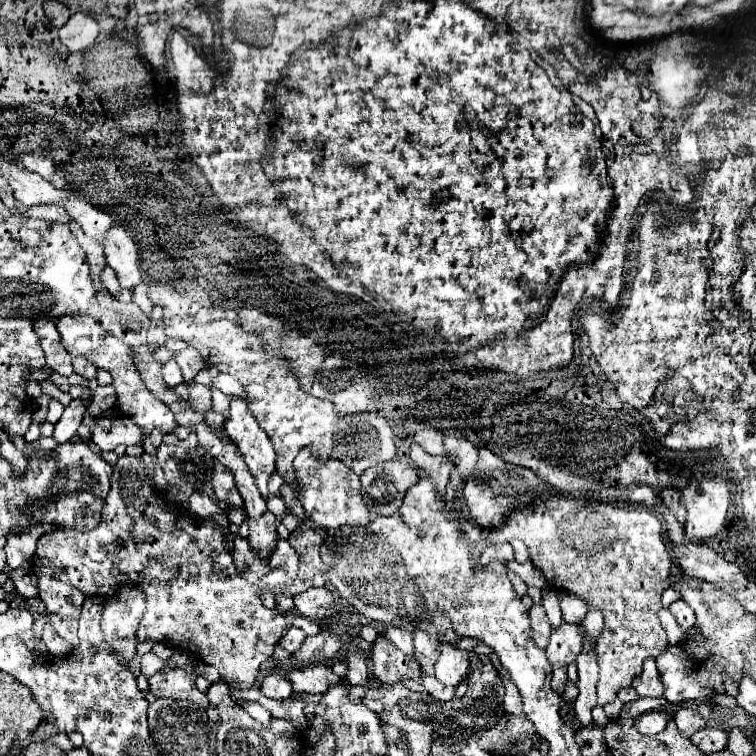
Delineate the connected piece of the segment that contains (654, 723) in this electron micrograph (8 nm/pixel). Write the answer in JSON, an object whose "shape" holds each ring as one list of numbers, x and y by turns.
{"shape":[[656,711,644,713,644,715,640,715,640,717,636,719,636,727,638,727,640,733,656,735,656,733,660,733,660,731,666,727,666,723,668,723,670,717,672,717,672,715,668,715,668,713,656,713]]}

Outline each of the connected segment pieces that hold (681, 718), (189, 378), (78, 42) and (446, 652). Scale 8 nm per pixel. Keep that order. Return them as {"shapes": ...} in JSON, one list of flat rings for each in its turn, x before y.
{"shapes":[[[696,701,682,703,680,709,674,713,674,721,676,721,678,729,684,735,688,735,688,737,706,725,706,721,702,719,702,715,698,713,698,703]],[[186,347,184,351,178,353,176,361,182,369,182,375,184,375,184,383,186,385,192,385,194,383,194,377,196,373,204,367,204,359,200,359,198,351,192,349,192,347]],[[74,13,70,15,68,23,58,29,58,35,62,45,66,45,70,51,82,51,96,41,98,25,90,15]],[[442,645,440,657,434,669,436,669,438,681,458,687,462,677,468,675,468,651,456,649,452,645]]]}

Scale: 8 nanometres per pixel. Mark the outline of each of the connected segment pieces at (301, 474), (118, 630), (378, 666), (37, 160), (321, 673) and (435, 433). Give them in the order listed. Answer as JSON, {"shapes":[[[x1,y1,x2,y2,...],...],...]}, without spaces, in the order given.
{"shapes":[[[302,447,302,451,294,459,294,471,298,483,298,499,302,507,306,507,306,513,314,525,322,529,338,529,344,525,368,525,376,517,364,505,360,493,360,477,342,461,330,459,326,463,320,463,312,455,312,451]],[[122,587,116,597,106,601,108,607,102,613,104,639,130,661,136,655,136,627,144,613,144,595,136,587]],[[384,635,374,641,370,655,374,663,374,677,386,685,398,683,404,675,412,679,420,677,420,665,416,663,416,659,394,647]],[[24,151,24,155,20,155,18,163,24,169,42,175,52,185,50,181,54,177,54,173,56,173,56,167,52,165,52,159,44,159,44,155,32,155,32,151]],[[316,663,316,667,302,667,302,669,292,669,286,675,294,687,296,693,324,693,332,683,338,683,338,675,330,667,324,667]],[[420,429,414,435,414,441,422,445,430,455,442,455,444,453,444,433,438,429]]]}

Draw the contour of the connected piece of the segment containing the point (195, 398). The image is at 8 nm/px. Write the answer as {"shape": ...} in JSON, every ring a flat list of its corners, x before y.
{"shape":[[178,385,176,391,178,391,178,395,180,395,184,401,192,403,192,407,198,409,200,413,204,413,204,411,212,405,212,401,210,401,210,399,212,399,212,393,210,393,210,389,204,387,204,385,194,385,194,387]]}

